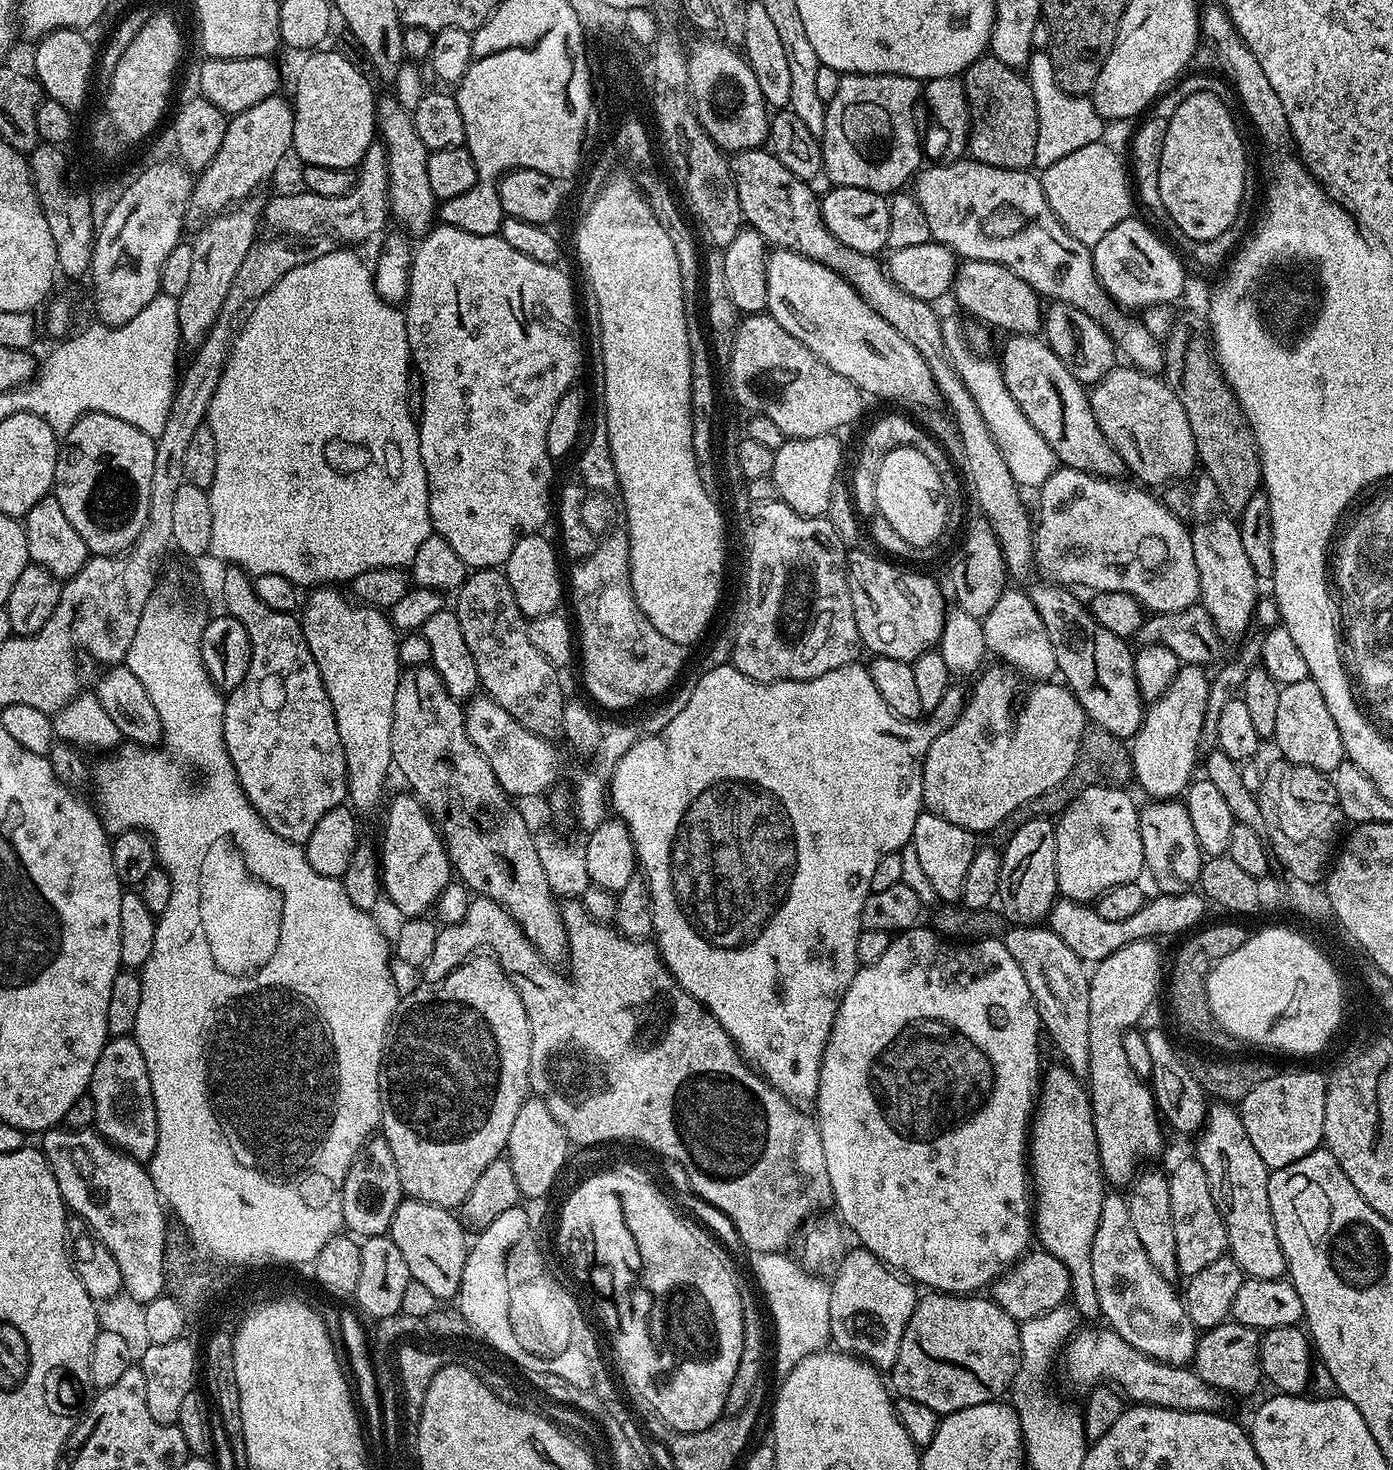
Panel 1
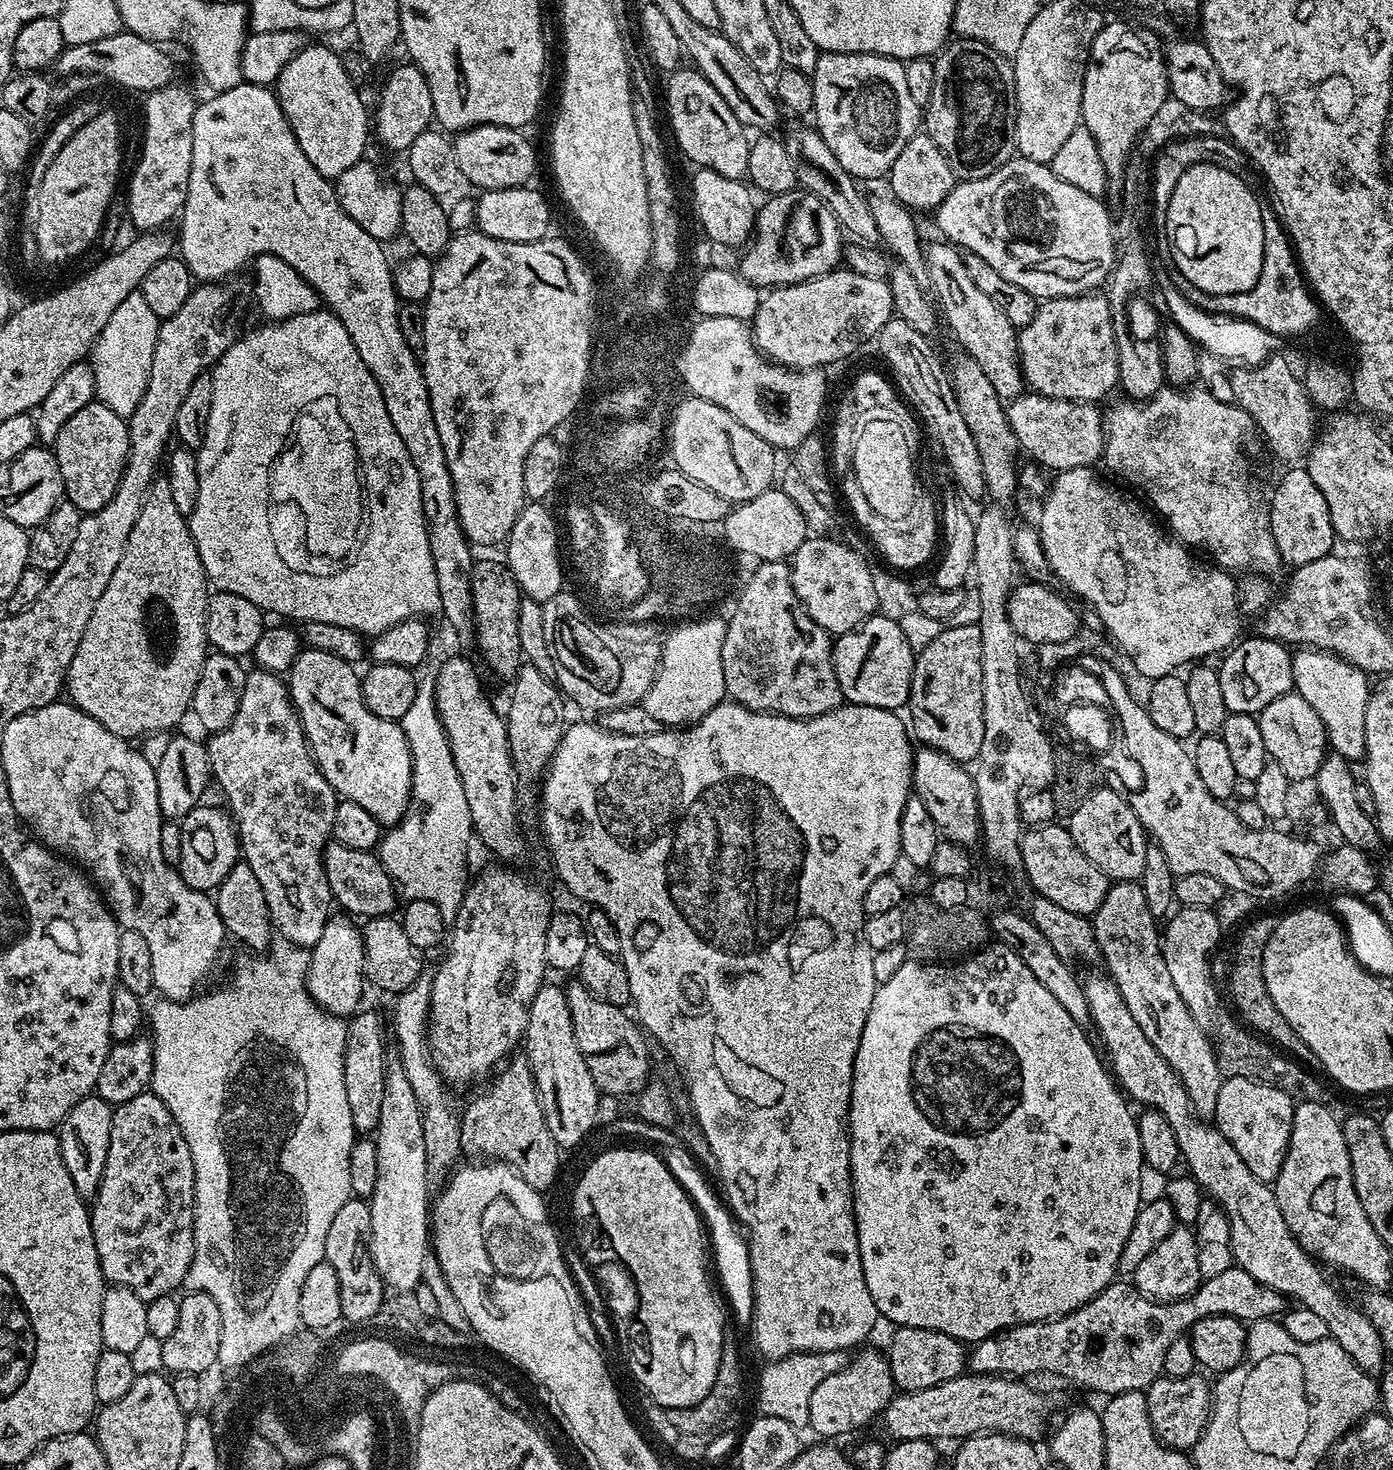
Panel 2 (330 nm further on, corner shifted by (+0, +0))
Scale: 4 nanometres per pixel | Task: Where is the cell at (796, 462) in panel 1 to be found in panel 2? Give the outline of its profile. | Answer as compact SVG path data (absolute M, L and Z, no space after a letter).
M776 486L758 494L758 498L737 503L725 517L722 529L734 551L745 552L746 555L753 556L753 561L756 562L787 561L796 553L798 546L802 546L802 542L810 536L801 510L798 510L794 502Z

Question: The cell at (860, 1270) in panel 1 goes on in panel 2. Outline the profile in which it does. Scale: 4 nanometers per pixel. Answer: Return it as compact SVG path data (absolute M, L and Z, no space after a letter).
M865 1347L865 1352L857 1351L856 1357L849 1359L844 1368L837 1373L830 1374L828 1378L814 1387L810 1397L810 1414L807 1427L817 1432L817 1437L832 1438L828 1436L844 1436L872 1419L879 1417L884 1407L890 1403L894 1395L892 1371L887 1359L880 1356L874 1349Z

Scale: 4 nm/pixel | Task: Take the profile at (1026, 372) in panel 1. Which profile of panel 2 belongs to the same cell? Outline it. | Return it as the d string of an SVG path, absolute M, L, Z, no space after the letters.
M951 242L939 243L927 245L924 266L926 280L932 283L931 295L942 313L943 323L944 320L948 323L949 330L960 343L959 347L973 356L978 366L982 366L982 374L990 378L990 386L994 386L1001 400L1015 400L1026 388L1018 359L1017 329L1012 327L1006 314L1002 314L1002 310L998 310L998 306L994 306L994 302L990 302L990 298L986 298L978 286L974 286L964 265L961 249Z

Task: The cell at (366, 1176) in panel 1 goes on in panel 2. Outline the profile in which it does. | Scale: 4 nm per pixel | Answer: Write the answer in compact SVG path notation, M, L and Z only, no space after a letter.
M374 1012L355 1013L347 1023L347 1044L343 1058L343 1081L346 1082L346 1100L349 1103L351 1121L357 1133L373 1133L382 1108L385 1085L385 1066L388 1050L384 1046L384 1028Z

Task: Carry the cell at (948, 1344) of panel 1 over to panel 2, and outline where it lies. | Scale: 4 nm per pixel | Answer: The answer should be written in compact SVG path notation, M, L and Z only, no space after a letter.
M897 1327L888 1344L886 1359L892 1371L893 1385L900 1392L921 1392L961 1375L966 1368L966 1348L950 1334L925 1328Z

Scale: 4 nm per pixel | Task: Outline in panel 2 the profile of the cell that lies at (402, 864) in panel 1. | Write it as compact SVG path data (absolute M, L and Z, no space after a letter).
M305 647L287 673L288 693L292 696L292 705L300 713L308 749L337 797L362 806L362 810L366 810L366 814L373 816L381 826L395 826L408 813L408 803L412 801L412 755L408 739L397 721L378 718L378 714L368 709L360 685L361 673L352 668L355 667L349 661L334 654Z

